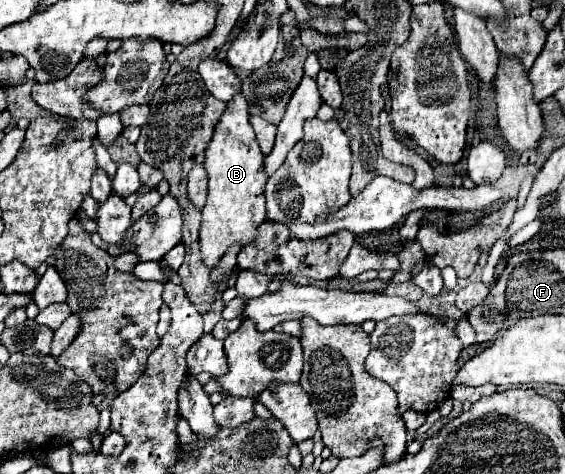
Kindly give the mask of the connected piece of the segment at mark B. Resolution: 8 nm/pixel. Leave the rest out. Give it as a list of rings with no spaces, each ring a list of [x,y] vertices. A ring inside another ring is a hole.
[[[242,92],[234,100],[226,102],[226,112],[220,116],[214,136],[204,152],[204,168],[208,174],[208,196],[202,208],[202,226],[200,226],[200,254],[206,266],[214,268],[224,256],[226,248],[232,242],[240,246],[254,240],[256,228],[266,220],[264,204],[264,184],[268,180],[262,172],[264,154],[256,142],[254,130],[250,126],[248,100]]]

